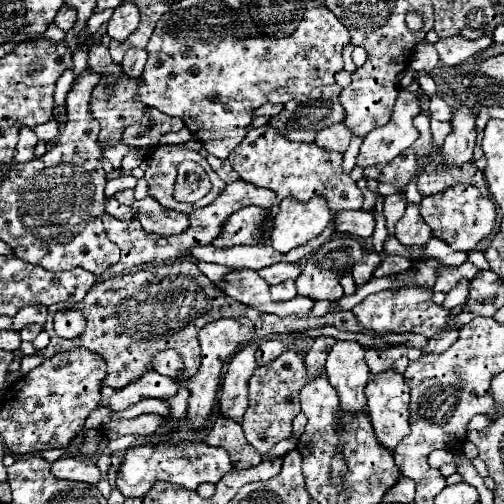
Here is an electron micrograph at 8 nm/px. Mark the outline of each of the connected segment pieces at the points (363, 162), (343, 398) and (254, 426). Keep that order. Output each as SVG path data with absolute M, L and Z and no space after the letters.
M400 89L388 125L376 127L376 129L372 129L372 131L364 137L364 141L362 141L362 145L360 145L360 153L358 153L358 157L356 157L356 165L358 165L358 167L366 167L366 165L388 163L388 161L392 161L396 155L400 155L406 147L410 147L410 145L420 137L418 129L414 127L414 119L416 119L416 115L420 115L420 113L422 113L422 97L418 97L416 93L412 93L412 91L408 91L408 89Z
M336 341L328 353L326 373L340 395L340 407L344 411L366 407L364 387L370 379L370 369L364 355L366 349L358 341Z
M284 351L268 365L256 367L250 379L250 393L248 393L250 403L242 419L242 429L248 443L252 443L252 447L258 449L262 455L266 455L278 441L290 439L292 419L300 413L298 393L304 387L306 379L308 379L308 371L304 359L296 351Z

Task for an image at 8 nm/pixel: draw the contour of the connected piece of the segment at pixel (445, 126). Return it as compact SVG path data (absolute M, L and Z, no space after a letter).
M432 119L432 137L434 137L434 143L436 147L440 147L444 143L444 137L452 131L450 123L442 123L442 121L434 121Z

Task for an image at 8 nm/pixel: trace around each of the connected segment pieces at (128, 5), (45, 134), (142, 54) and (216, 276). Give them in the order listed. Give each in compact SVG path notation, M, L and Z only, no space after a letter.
M124 1L114 9L114 15L108 21L108 35L116 41L124 41L140 23L138 7L132 1Z
M50 119L48 123L42 123L42 125L38 125L34 131L36 131L38 139L42 139L42 141L52 141L52 139L58 135L58 121Z
M128 49L126 55L124 55L124 61L122 61L122 67L124 71L130 75L130 77L140 77L142 75L142 69L146 65L146 49Z
M198 261L198 269L210 279L210 281L214 281L214 283L218 283L218 281L222 281L228 273L230 273L230 269L228 267L224 267L224 265L216 265L216 263L204 263L204 261Z

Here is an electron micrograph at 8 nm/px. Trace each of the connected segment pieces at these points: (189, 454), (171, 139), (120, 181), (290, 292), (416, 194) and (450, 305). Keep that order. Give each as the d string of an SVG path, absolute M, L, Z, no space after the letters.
M164 437L164 441L158 443L144 443L138 447L130 447L122 459L116 485L124 497L144 497L156 481L170 481L182 485L184 489L194 491L204 481L218 483L232 469L234 467L230 463L230 457L222 447L212 447L194 441L174 443L172 437Z
M184 127L184 129L176 131L176 133L164 135L164 137L160 139L160 145L178 145L178 143L184 143L184 141L190 141L190 139L194 139L194 135Z
M122 175L110 179L106 183L105 195L113 197L118 191L123 189L133 189L136 186L137 180L132 175Z
M288 279L280 285L274 285L274 287L270 287L270 293L272 293L274 301L288 301L288 299L296 297L296 281Z
M412 177L412 181L404 187L404 195L406 195L408 203L420 203L422 201L422 195L420 195L420 191L416 187L416 177Z
M464 279L458 281L458 283L448 291L448 295L446 295L446 299L444 299L442 305L444 305L446 309L454 309L454 307L466 303L466 301L468 301L468 291L470 291L470 283L464 283Z

